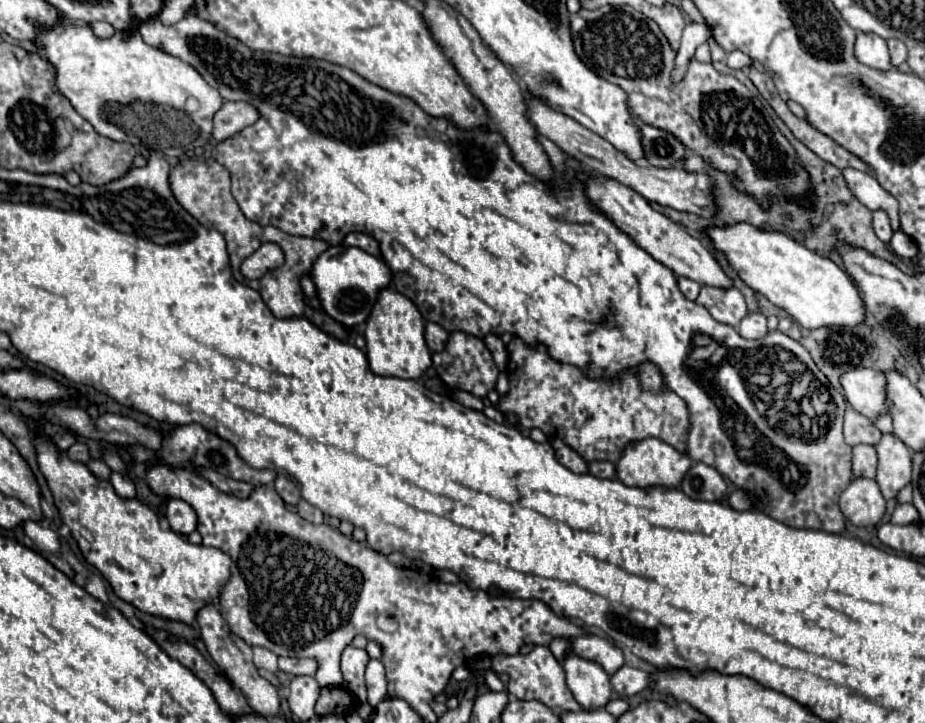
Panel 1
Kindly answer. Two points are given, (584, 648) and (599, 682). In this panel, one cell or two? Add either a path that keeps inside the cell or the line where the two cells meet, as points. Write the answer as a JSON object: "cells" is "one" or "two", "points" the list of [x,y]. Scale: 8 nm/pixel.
{"cells":"two","points":[[562,663],[565,661],[566,653],[571,653],[579,656],[579,658],[598,662],[603,667],[603,670],[610,675]]}

